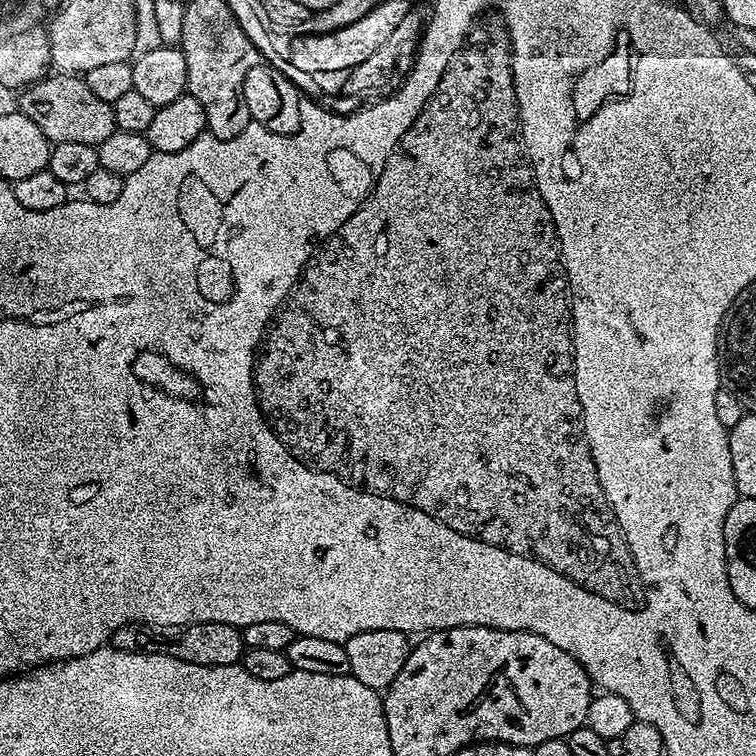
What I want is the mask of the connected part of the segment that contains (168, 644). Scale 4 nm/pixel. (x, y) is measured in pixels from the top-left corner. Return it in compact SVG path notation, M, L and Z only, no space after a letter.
M198 622L186 626L154 626L153 624L127 624L114 630L111 647L142 654L166 654L194 666L230 666L241 663L245 646L241 629L226 622Z

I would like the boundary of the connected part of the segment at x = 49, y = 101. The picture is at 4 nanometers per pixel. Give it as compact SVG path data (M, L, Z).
M49 74L44 79L34 82L29 88L19 93L18 111L26 114L42 134L46 134L49 145L62 142L86 142L101 144L110 138L117 126L112 120L112 106L97 98L90 86L86 86L80 74Z

